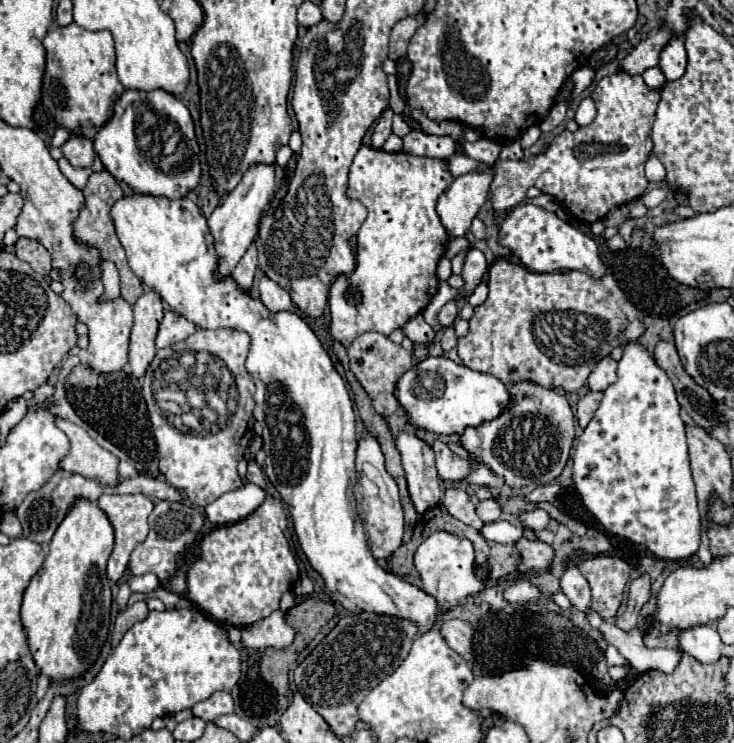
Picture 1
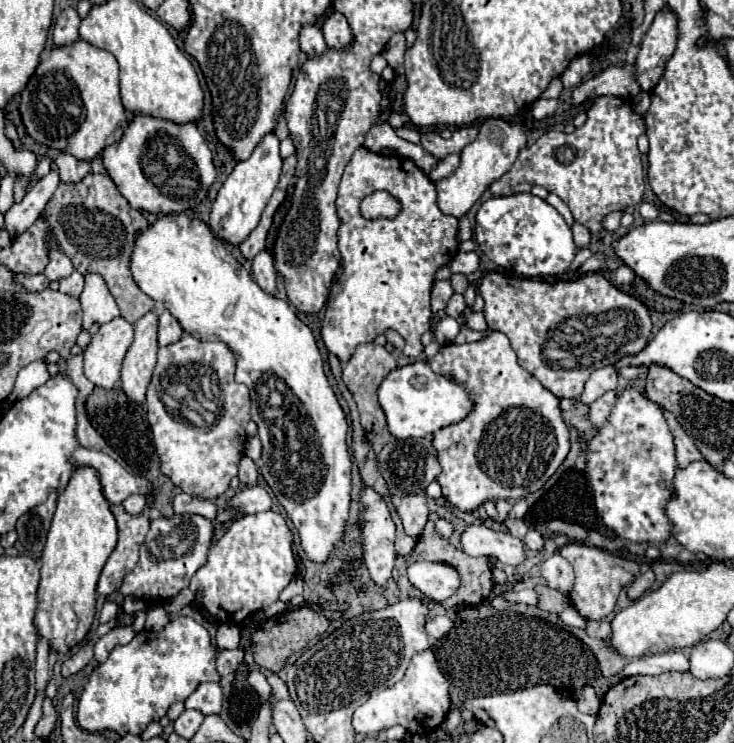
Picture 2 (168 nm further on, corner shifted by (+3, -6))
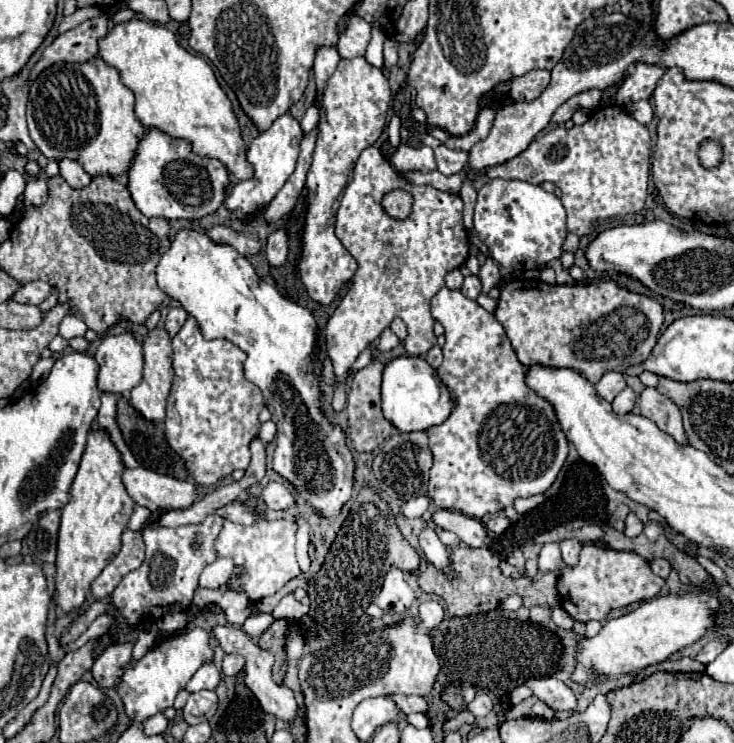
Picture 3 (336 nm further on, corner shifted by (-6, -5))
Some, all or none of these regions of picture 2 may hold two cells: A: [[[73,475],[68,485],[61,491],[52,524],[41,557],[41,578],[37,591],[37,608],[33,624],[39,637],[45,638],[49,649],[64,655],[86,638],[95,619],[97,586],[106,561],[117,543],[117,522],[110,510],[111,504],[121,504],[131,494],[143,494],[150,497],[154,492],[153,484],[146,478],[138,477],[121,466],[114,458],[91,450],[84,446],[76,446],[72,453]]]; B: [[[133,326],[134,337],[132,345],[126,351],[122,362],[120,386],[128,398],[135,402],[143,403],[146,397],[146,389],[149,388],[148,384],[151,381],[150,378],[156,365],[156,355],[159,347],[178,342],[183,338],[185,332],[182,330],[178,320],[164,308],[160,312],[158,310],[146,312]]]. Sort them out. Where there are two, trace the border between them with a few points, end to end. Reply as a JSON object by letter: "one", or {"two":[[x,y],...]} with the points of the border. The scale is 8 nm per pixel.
{"A":{"two":[[74,470],[92,468],[96,472],[100,492],[110,504]]},"B":{"two":[[159,312],[156,325],[158,347]]}}

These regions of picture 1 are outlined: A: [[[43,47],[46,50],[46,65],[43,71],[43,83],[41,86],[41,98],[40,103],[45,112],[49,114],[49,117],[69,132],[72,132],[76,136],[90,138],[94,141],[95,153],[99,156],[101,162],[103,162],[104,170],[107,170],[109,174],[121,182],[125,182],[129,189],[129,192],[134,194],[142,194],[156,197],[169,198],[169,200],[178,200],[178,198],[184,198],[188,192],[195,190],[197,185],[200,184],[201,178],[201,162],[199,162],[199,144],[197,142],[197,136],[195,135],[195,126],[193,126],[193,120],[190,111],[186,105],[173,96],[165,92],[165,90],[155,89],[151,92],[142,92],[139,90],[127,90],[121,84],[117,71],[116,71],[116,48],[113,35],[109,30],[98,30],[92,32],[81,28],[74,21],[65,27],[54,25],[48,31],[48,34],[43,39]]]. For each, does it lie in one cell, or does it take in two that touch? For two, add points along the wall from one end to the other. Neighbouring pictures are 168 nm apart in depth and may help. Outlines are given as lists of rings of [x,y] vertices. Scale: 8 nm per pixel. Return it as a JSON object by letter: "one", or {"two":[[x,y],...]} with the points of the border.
{"A":{"two":[[126,89],[114,102],[110,118],[95,134],[94,140]]}}

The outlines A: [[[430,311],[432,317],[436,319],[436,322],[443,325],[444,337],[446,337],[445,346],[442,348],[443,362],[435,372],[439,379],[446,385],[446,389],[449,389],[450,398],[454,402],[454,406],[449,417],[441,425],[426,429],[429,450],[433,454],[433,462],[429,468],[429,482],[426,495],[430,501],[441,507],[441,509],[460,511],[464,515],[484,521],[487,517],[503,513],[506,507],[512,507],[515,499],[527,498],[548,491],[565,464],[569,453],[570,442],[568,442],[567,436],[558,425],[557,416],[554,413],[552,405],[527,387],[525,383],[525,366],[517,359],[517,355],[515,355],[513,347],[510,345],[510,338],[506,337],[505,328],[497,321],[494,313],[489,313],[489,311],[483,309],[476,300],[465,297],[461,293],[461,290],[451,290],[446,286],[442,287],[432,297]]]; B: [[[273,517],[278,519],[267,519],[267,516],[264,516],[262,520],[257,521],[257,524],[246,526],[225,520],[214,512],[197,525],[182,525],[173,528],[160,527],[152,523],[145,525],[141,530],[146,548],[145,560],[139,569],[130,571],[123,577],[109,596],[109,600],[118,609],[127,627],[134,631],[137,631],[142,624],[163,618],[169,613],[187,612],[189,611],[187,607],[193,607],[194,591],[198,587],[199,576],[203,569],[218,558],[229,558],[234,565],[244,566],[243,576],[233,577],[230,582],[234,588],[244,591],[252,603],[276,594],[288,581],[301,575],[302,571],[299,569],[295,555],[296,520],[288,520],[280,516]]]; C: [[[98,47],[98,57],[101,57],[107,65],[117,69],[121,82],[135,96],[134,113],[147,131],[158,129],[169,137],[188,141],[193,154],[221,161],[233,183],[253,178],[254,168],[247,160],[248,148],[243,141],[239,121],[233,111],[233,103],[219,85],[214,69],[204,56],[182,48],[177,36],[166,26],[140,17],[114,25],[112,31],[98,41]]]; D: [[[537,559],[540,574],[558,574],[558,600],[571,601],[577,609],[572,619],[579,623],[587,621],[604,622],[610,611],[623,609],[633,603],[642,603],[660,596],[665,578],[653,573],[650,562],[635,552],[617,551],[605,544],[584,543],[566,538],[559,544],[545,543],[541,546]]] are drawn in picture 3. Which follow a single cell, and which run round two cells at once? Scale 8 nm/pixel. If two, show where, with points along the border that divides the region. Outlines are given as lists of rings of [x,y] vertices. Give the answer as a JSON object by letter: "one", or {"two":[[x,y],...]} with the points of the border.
{"A":"one","B":{"two":[[226,520],[222,524],[213,543],[217,558]]},"C":"one","D":{"two":[[558,544],[561,558],[568,565],[573,565],[577,562],[578,551],[582,544]]}}

